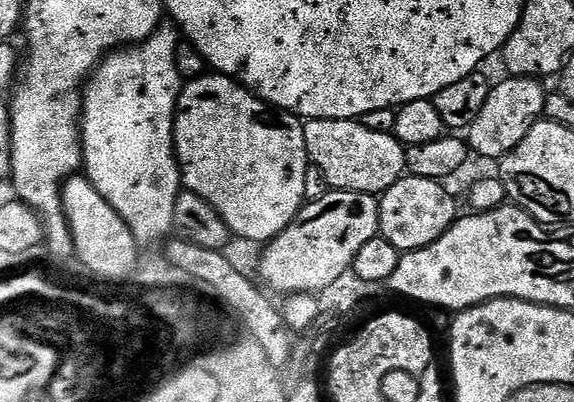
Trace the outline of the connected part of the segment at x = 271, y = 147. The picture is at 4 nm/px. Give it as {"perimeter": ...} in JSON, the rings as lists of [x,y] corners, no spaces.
{"perimeter":[[[203,73],[197,79],[191,79],[182,88],[182,94],[178,97],[178,110],[174,117],[174,154],[178,157],[178,170],[182,173],[182,181],[185,190],[196,193],[224,217],[231,236],[246,238],[255,245],[265,245],[275,239],[289,223],[297,217],[307,202],[304,193],[306,184],[306,169],[308,156],[306,154],[306,142],[304,141],[304,123],[299,116],[290,114],[289,111],[275,110],[269,103],[258,98],[252,91],[246,90],[241,83],[229,79],[226,75],[217,73]]]}

